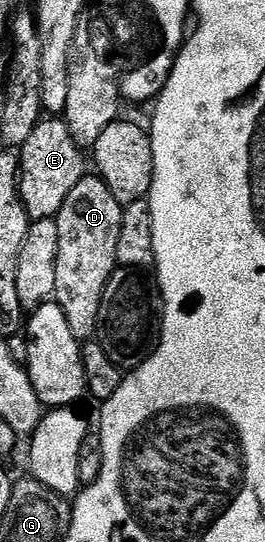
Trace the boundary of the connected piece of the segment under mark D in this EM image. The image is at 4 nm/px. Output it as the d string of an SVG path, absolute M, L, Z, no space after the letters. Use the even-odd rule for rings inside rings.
M86 175L79 183L75 183L75 191L67 195L63 207L55 218L59 227L59 255L55 263L55 300L67 315L67 323L71 323L71 331L82 343L88 342L98 332L105 288L112 279L113 272L119 268L117 248L122 212L123 206L116 201L107 183L97 175Z

